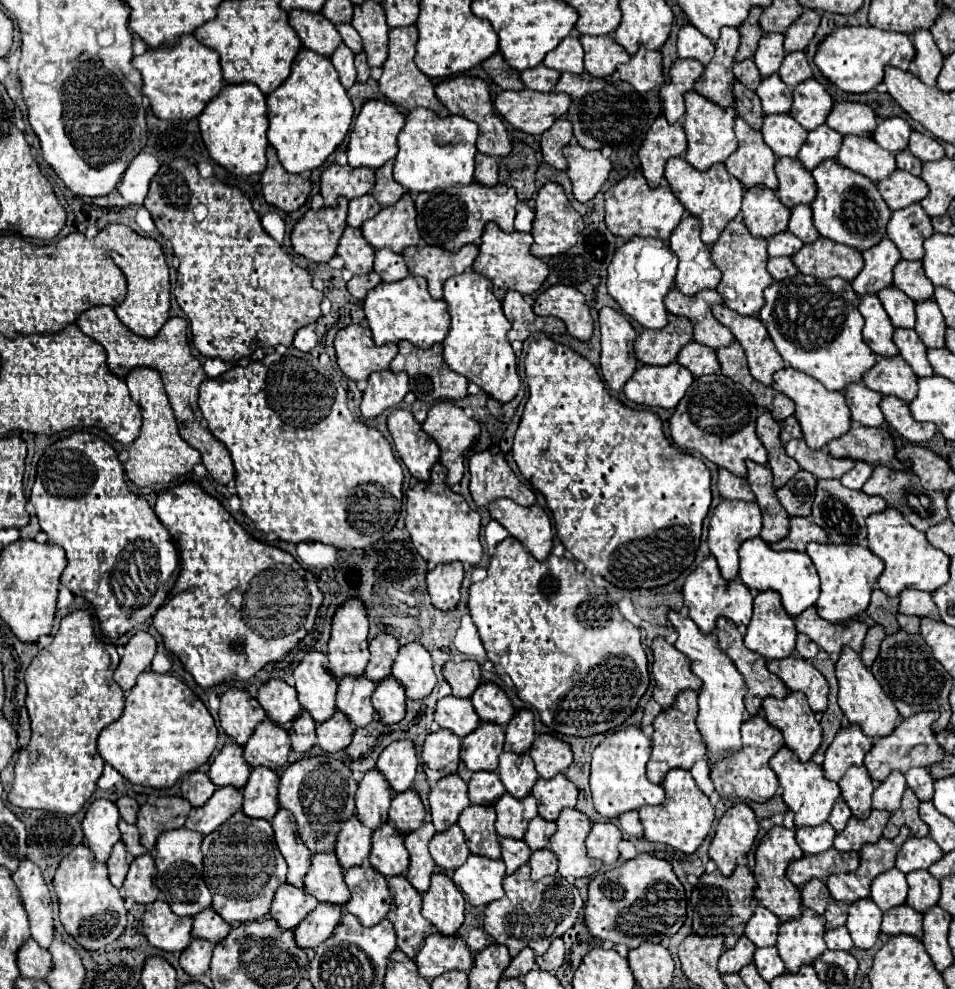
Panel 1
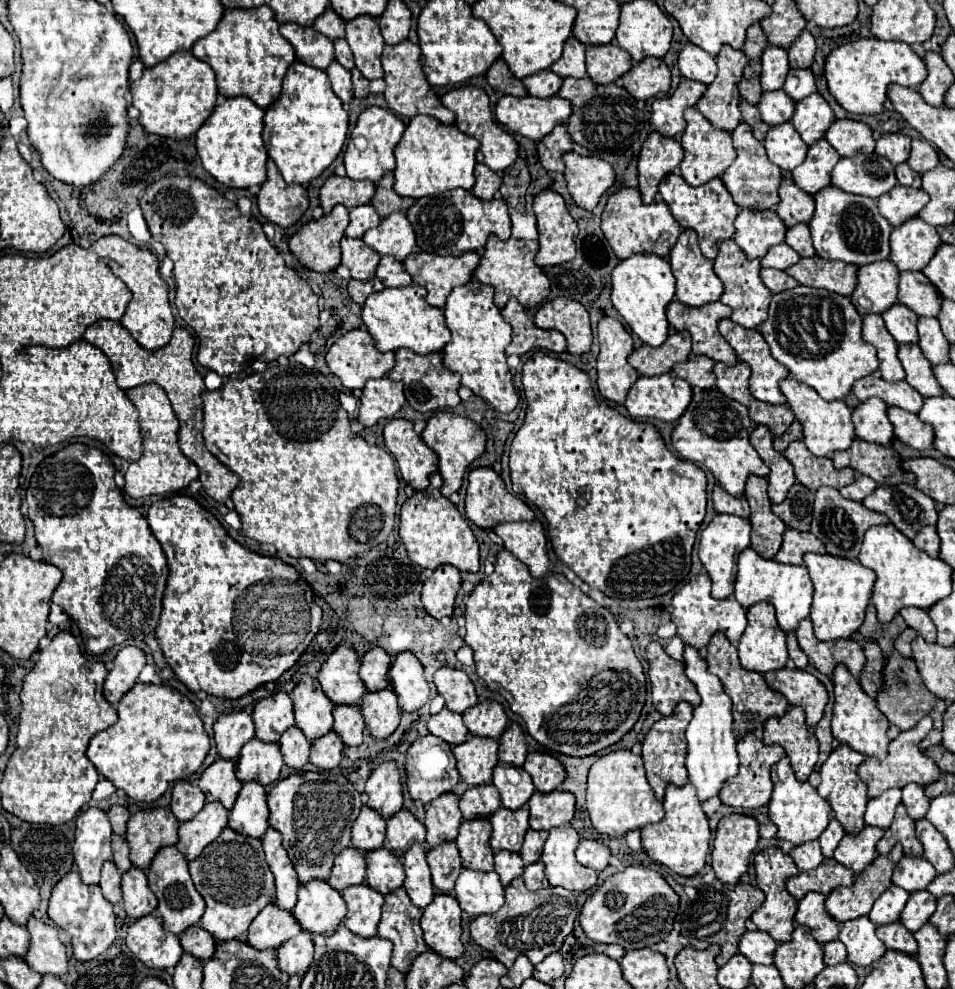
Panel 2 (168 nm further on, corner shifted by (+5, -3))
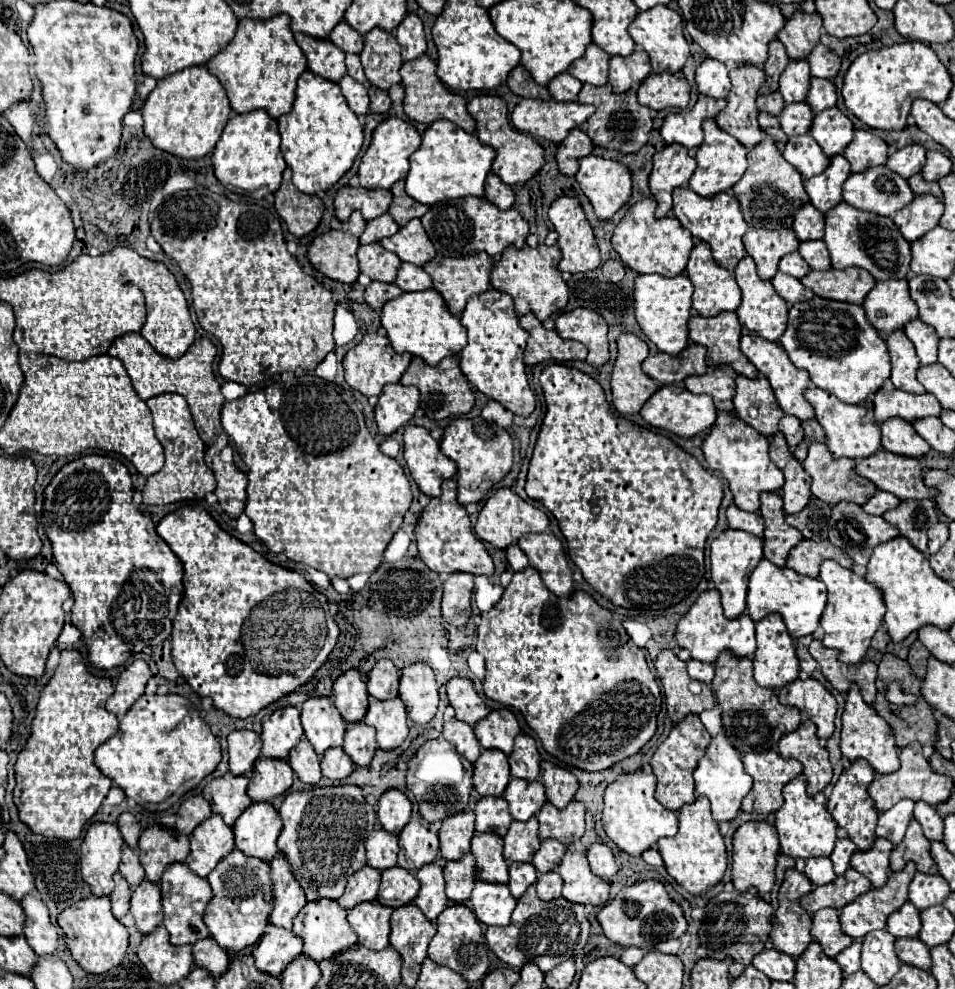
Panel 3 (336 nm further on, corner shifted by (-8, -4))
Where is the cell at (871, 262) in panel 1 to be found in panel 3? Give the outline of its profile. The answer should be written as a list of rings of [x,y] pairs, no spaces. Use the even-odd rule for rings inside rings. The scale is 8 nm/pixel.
[[[878,280],[862,308],[882,338],[918,318],[918,308],[908,294],[908,280]]]

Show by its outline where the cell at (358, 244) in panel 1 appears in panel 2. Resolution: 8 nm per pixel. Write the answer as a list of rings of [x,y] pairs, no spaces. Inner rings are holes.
[[[343,237],[341,239],[341,253],[343,253],[341,261],[345,267],[351,269],[353,279],[367,281],[367,279],[375,277],[375,269],[379,265],[381,255],[377,251],[373,251],[371,247],[367,247],[361,239]]]

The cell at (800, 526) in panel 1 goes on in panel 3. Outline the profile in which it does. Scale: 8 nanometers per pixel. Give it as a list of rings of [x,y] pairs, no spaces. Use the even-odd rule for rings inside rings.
[[[802,540],[800,544],[796,544],[790,550],[786,566],[792,568],[792,570],[796,570],[796,572],[800,572],[802,576],[818,576],[820,562],[826,560],[826,558],[836,560],[844,568],[852,568],[854,566],[854,562],[840,548],[836,548],[834,544],[830,544],[828,540],[826,542]]]

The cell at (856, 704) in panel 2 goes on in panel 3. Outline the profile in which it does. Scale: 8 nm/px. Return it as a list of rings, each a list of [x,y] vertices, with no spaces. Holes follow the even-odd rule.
[[[856,684],[850,686],[848,698],[846,698],[846,710],[842,714],[840,750],[842,750],[842,756],[846,756],[848,760],[858,760],[858,758],[868,760],[870,766],[880,774],[890,774],[900,768],[900,762],[898,762],[900,748],[894,744],[894,734],[890,732],[890,726],[886,724],[886,720],[882,720],[882,716],[878,716],[878,712],[874,712],[872,704],[864,702],[860,688]]]

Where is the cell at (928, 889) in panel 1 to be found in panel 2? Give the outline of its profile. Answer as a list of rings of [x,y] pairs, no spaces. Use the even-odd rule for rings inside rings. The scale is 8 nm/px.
[[[915,891],[913,895],[909,895],[909,901],[901,913],[901,923],[911,931],[919,931],[929,917],[935,913],[935,899],[933,895],[929,895],[929,891]]]

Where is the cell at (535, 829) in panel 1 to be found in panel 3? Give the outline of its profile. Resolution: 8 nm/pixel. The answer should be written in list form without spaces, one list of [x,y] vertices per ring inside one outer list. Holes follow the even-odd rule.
[[[546,838],[542,840],[538,852],[534,854],[534,860],[532,864],[536,866],[538,872],[550,872],[550,870],[556,870],[562,856],[566,852],[566,846],[554,838]]]

